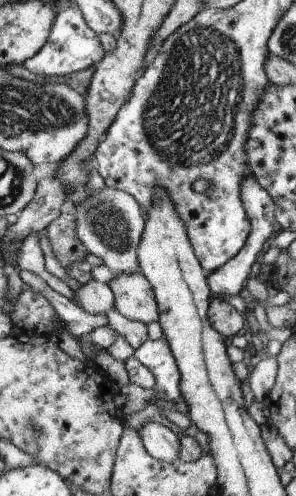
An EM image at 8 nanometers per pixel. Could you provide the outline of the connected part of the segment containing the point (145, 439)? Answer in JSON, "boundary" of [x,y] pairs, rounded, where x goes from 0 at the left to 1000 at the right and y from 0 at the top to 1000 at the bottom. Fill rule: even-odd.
{"boundary":[[[497,851],[463,865],[490,909],[527,927],[578,933],[598,925],[605,883],[564,861],[524,851]]]}

